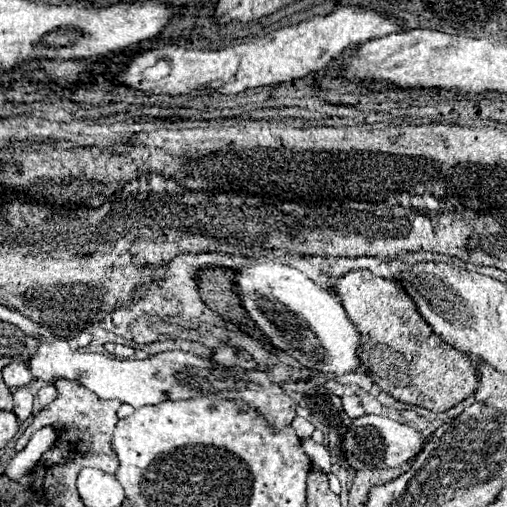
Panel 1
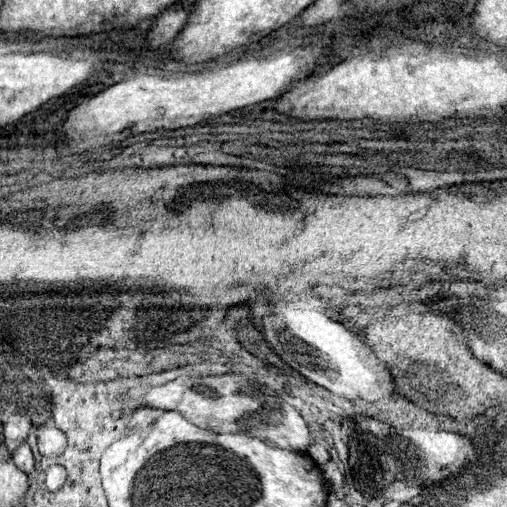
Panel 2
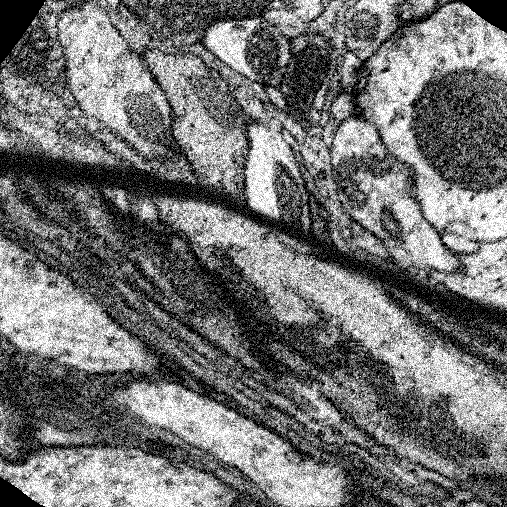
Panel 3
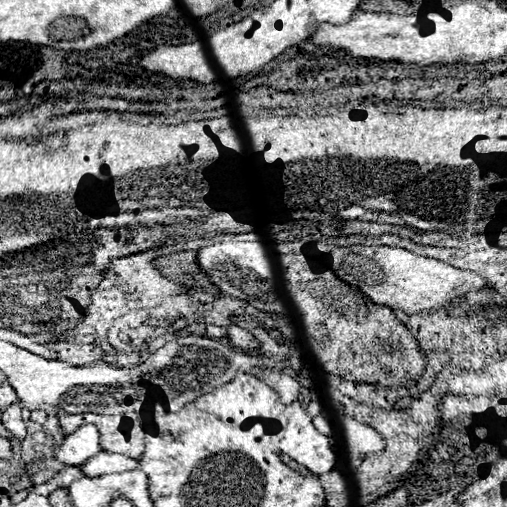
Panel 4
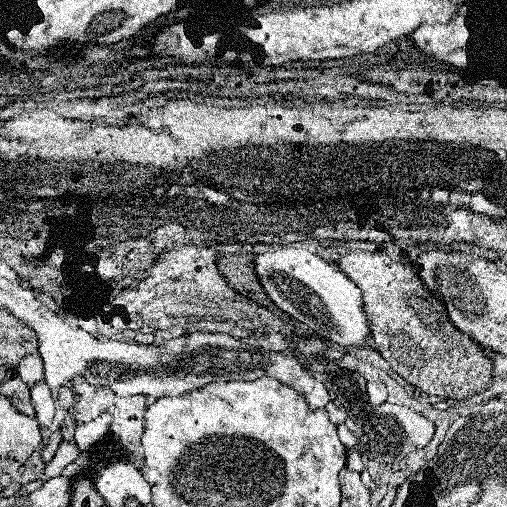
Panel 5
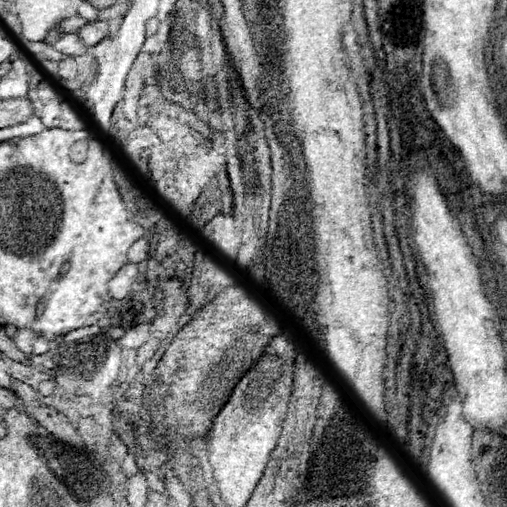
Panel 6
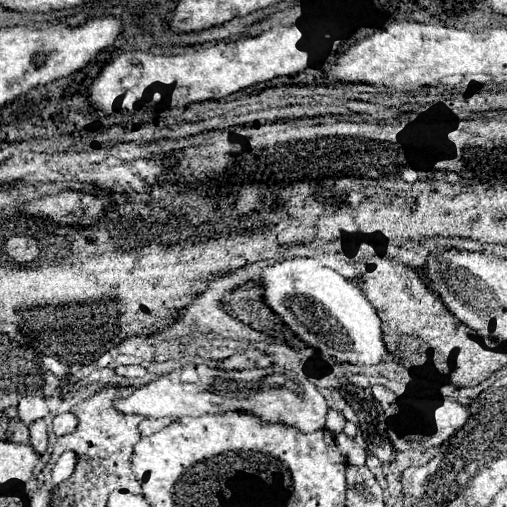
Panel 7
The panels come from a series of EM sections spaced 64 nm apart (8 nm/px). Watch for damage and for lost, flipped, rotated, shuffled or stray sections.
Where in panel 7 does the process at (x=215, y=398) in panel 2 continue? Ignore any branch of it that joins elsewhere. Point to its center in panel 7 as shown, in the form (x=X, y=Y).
(x=277, y=394)

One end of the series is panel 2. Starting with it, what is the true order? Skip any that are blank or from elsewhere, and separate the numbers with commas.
2, 3, 7, 1, 5, 4, 6

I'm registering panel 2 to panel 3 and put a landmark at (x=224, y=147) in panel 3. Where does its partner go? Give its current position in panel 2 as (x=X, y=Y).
(x=385, y=340)

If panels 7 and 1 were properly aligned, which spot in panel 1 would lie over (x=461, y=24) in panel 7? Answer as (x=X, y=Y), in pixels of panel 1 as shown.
(x=470, y=34)

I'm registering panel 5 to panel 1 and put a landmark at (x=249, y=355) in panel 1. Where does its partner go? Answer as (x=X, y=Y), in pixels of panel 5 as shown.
(x=278, y=337)

